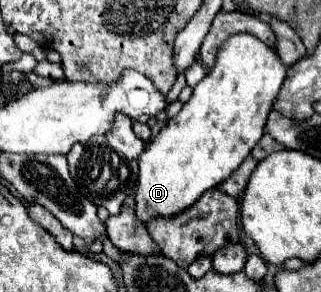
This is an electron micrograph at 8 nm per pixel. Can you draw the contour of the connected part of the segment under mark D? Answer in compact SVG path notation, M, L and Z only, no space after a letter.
M236 34L220 48L214 70L198 82L190 100L182 106L176 114L176 126L172 120L146 144L140 154L140 172L138 172L138 188L136 188L136 218L140 224L148 224L154 218L172 218L182 210L190 208L198 198L228 180L228 176L246 160L252 148L258 144L260 136L264 134L268 112L278 96L278 90L284 82L286 66L280 62L278 54L268 48L262 40L254 38L252 34Z

